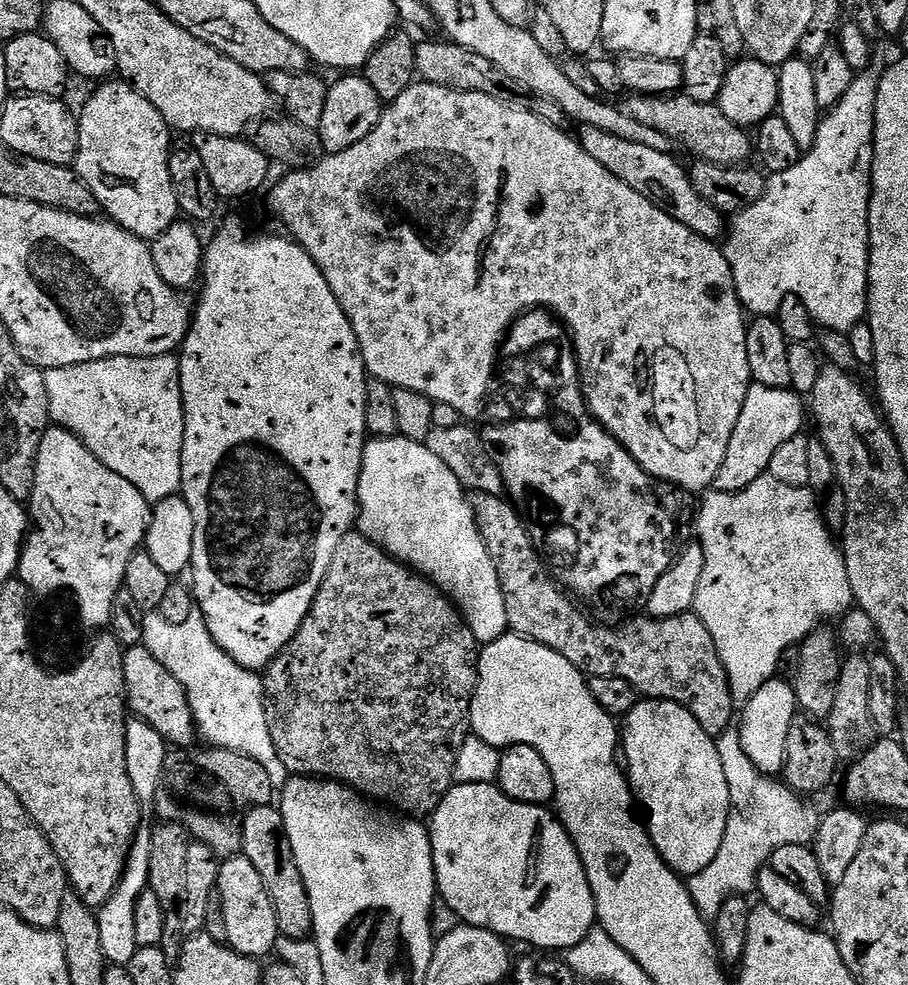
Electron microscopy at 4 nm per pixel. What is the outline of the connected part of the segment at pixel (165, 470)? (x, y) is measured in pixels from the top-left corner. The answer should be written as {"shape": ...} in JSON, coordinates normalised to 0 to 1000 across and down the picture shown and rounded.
{"shape":[[[118,361],[116,365],[54,374],[48,378],[53,421],[58,431],[74,435],[126,481],[134,481],[163,507],[164,513],[199,498],[203,409],[198,395],[198,368],[188,361]]]}

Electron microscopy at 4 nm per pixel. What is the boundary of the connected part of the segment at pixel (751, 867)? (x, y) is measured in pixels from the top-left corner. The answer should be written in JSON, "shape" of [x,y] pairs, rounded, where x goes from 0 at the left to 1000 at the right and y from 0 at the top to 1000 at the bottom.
{"shape":[[[800,742],[787,748],[787,752],[791,757],[791,770],[795,770],[795,782],[800,786],[800,794],[804,798],[804,826],[800,835],[800,847],[795,851],[795,860],[791,862],[791,871],[786,871],[786,875],[782,875],[778,883],[759,889],[756,893],[760,912],[764,912],[764,920],[778,932],[786,932],[791,924],[795,924],[795,916],[800,916],[805,910],[831,907],[837,882],[849,874],[852,863],[867,857],[893,858],[899,852],[905,831],[904,825],[901,826],[892,817],[884,816],[881,813],[884,811],[867,796],[835,783],[830,774],[822,770],[822,761],[817,761],[814,742]]]}

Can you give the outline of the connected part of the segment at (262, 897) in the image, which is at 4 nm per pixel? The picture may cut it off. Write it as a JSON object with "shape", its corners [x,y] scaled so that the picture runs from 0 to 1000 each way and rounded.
{"shape":[[[268,867],[250,870],[242,878],[238,906],[244,912],[244,928],[241,933],[247,937],[247,946],[251,949],[251,961],[268,971],[291,973],[303,960],[304,954],[309,953],[309,948],[302,916],[289,893],[289,887],[284,887],[280,881],[280,875],[272,873]]]}

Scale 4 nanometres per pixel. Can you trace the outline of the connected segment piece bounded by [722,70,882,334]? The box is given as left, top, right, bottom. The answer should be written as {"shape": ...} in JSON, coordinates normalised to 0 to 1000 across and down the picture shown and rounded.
{"shape":[[[960,72],[946,74],[926,102],[911,111],[894,151],[884,155],[870,173],[849,176],[835,205],[805,220],[804,239],[795,251],[820,318],[829,322],[854,321],[857,311],[861,311],[861,303],[878,301],[888,307],[888,315],[892,315],[903,333],[934,339],[946,325],[948,328],[955,322],[956,218],[965,143],[965,93],[971,87],[970,74]]]}

